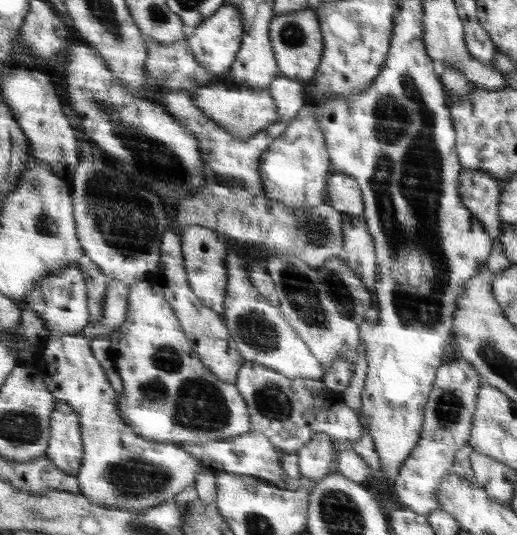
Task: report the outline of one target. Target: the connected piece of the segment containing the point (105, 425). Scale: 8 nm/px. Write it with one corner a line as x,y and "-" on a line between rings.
86,332
50,338
46,348
42,349
40,372
50,391
53,391
61,401
69,403
80,417
86,449
82,470
78,477
82,492
94,500
96,504
136,512
148,511
174,499
187,487
196,487
197,477
202,472
216,475
208,464
202,462
200,458
196,458
194,454
190,454
181,444
150,441
126,423
125,416
122,415
120,408
118,390
110,381
101,360
94,353
93,340
86,335

